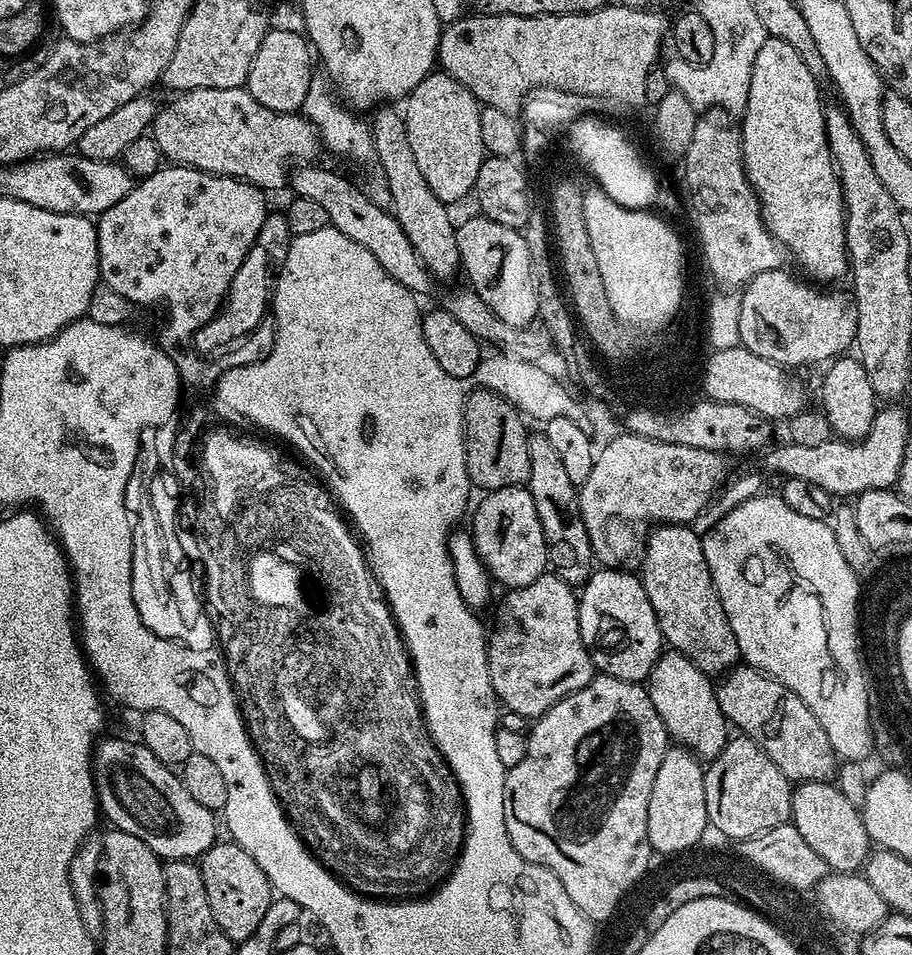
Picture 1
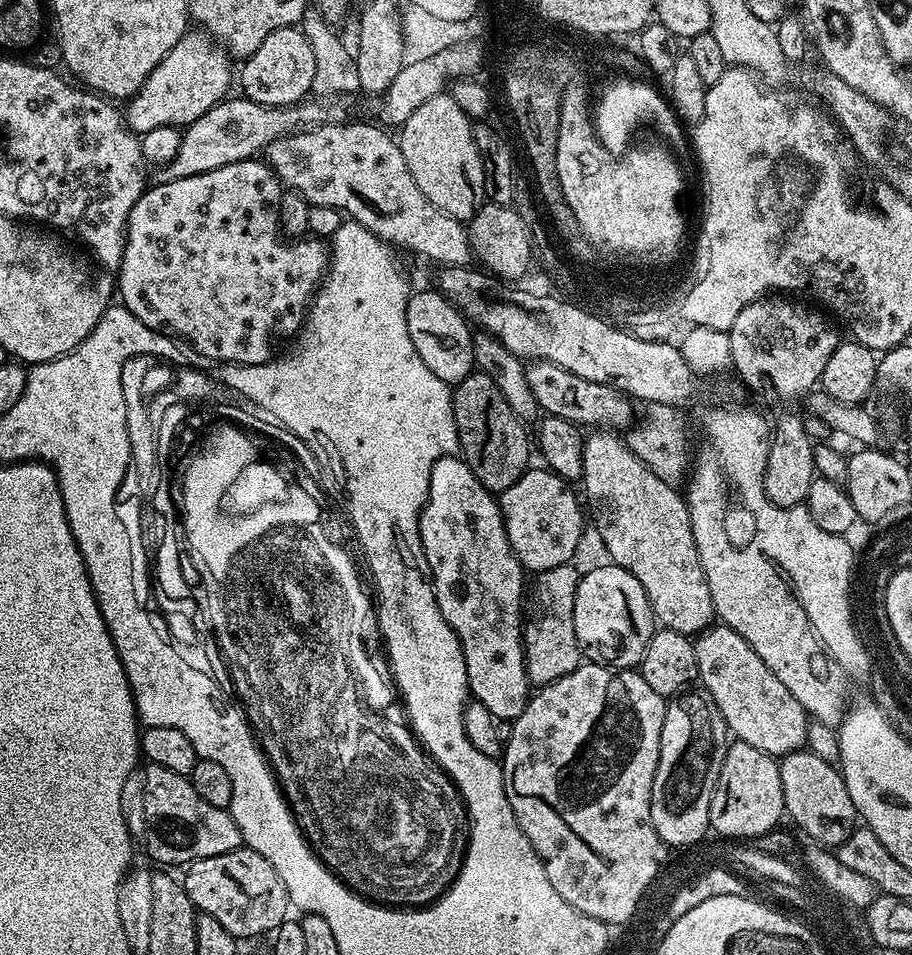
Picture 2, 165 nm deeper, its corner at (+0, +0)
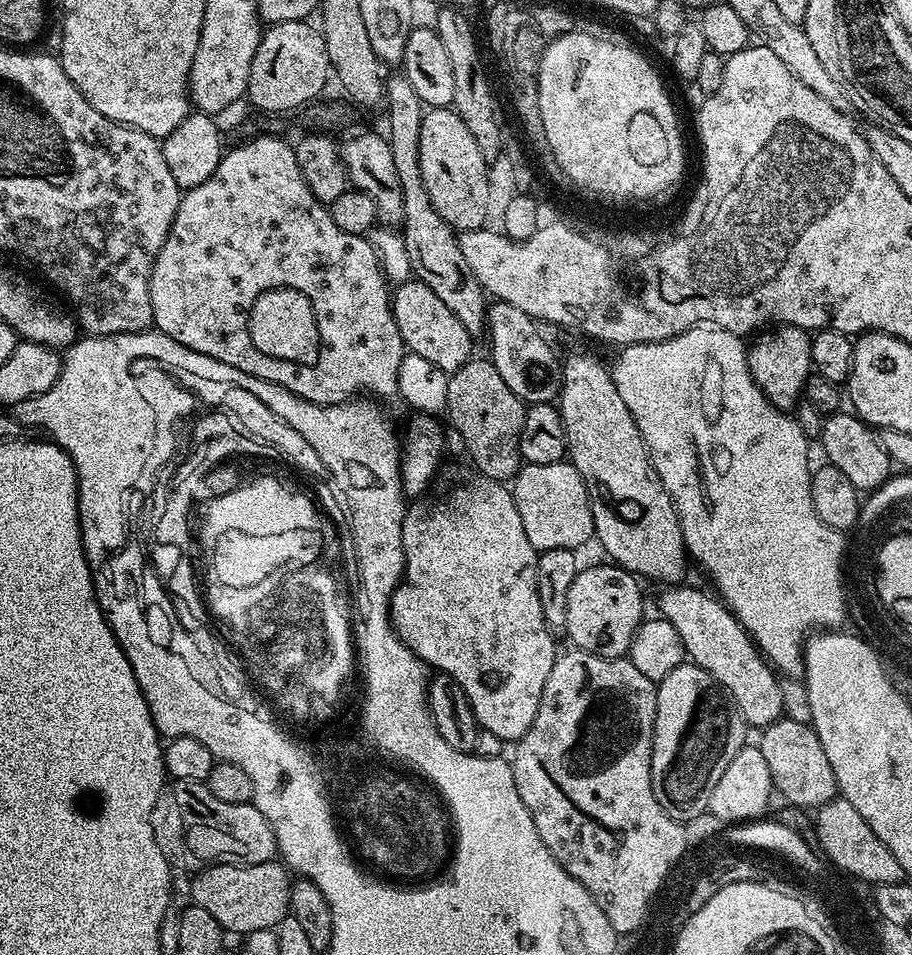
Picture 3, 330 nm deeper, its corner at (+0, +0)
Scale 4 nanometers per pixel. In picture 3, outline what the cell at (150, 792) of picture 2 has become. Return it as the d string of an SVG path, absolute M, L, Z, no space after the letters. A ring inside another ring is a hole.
M172 780L160 793L152 811L152 825L158 846L166 854L168 863L173 866L185 864L191 870L210 868L213 864L261 864L277 855L276 839L270 822L266 822L256 805L221 802L210 794L207 783Z

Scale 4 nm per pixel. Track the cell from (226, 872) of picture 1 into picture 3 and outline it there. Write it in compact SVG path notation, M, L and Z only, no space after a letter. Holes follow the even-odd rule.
M275 859L261 864L213 864L193 876L191 903L208 911L225 933L275 929L289 915L292 880L289 869Z

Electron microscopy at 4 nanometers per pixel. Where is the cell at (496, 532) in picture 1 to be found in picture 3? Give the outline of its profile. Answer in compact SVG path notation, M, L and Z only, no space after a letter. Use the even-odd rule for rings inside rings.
M570 462L559 464L524 464L511 481L514 506L522 517L526 538L537 553L580 547L594 536L594 518L588 501L586 482Z

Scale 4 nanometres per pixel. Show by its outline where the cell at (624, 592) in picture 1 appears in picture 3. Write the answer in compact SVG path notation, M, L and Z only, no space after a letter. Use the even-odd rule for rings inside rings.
M611 562L603 563L593 568L581 567L574 582L570 582L570 594L566 594L566 635L579 651L615 660L627 657L636 628L645 619L644 596L640 593L641 581L633 573Z

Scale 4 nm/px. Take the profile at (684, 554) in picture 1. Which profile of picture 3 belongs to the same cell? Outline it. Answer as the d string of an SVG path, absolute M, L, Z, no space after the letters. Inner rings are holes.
M576 352L568 357L565 355L560 370L558 407L566 430L566 456L586 482L588 501L594 518L594 536L597 541L600 539L600 544L608 555L605 557L645 581L657 580L660 586L679 585L683 581L680 579L683 578L684 571L690 565L680 519L670 494L666 494L666 486L662 486L650 462L648 451L642 442L642 434L630 410L626 410L626 402L622 402L618 395L618 386L614 386L609 365L603 364L598 357L591 356L588 352Z

